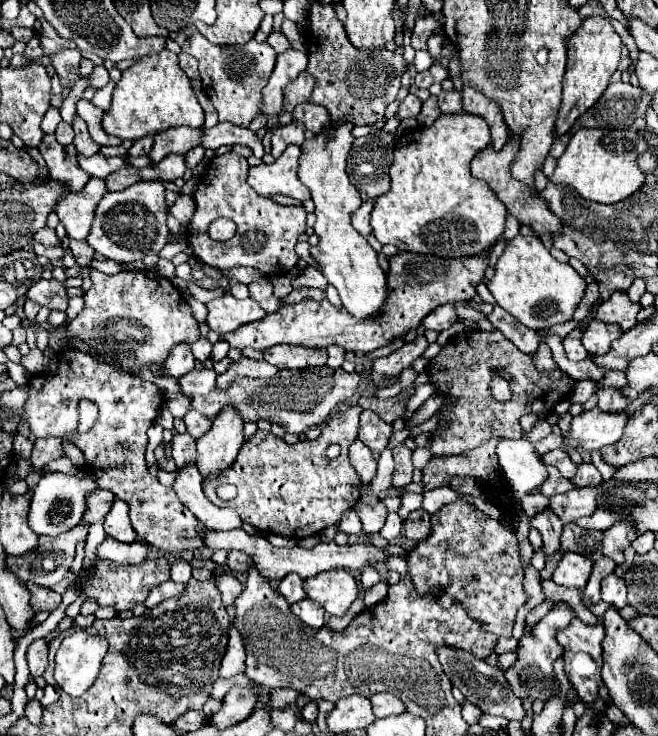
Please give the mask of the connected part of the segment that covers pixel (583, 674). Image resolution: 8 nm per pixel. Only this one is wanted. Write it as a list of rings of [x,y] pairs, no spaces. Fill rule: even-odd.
[[[577,616],[573,618],[573,622],[559,632],[559,644],[565,648],[565,672],[567,672],[567,678],[569,682],[573,684],[573,688],[577,690],[577,696],[583,704],[591,706],[597,698],[599,698],[599,688],[603,686],[601,684],[601,640],[603,640],[605,632],[603,632],[603,626],[597,624],[597,626],[587,626],[583,624]]]

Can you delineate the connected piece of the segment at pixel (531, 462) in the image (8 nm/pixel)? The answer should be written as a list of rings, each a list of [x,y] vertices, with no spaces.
[[[523,438],[521,440],[501,440],[497,446],[497,458],[499,458],[501,476],[503,480],[507,480],[507,488],[517,502],[521,502],[521,496],[535,492],[543,484],[543,480],[547,480],[547,466],[543,458],[535,452],[535,446]]]

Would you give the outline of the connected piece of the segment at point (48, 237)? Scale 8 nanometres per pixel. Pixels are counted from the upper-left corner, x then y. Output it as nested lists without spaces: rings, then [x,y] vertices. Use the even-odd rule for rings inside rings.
[[[47,226],[41,228],[39,232],[35,232],[33,240],[39,242],[39,244],[43,244],[43,246],[53,246],[53,244],[59,242],[59,238],[55,236],[55,230],[51,230],[51,228],[47,228]]]

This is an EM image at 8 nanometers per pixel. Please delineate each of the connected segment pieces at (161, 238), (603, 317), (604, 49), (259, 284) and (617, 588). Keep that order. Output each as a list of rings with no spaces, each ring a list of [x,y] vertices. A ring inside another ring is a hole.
[[[139,182],[121,192],[107,192],[95,210],[95,222],[87,242],[105,258],[131,264],[147,254],[159,254],[167,244],[167,204],[163,182]]]
[[[613,292],[609,300],[599,304],[595,318],[601,322],[615,322],[627,332],[637,324],[637,312],[641,310],[639,302],[631,302],[627,292]]]
[[[603,16],[585,18],[569,42],[573,46],[573,58],[569,58],[563,76],[563,100],[555,122],[559,136],[563,136],[573,126],[573,122],[601,98],[601,94],[609,86],[611,74],[617,70],[617,64],[621,60],[621,38],[611,26],[611,22]]]
[[[259,278],[259,280],[251,282],[249,284],[249,296],[253,300],[257,300],[259,306],[267,314],[273,314],[273,312],[277,312],[283,306],[283,302],[273,294],[273,284],[267,278]]]
[[[615,574],[607,576],[601,582],[601,600],[615,606],[615,608],[625,608],[627,606],[627,588],[625,582],[621,578],[617,578]]]

